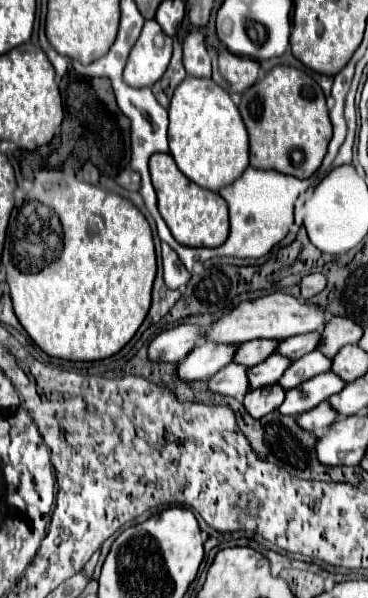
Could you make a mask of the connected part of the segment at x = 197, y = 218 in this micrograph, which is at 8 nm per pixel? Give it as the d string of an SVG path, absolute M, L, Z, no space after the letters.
M154 153L150 157L150 175L158 197L158 211L180 245L218 247L226 241L228 205L216 191L202 189L188 177L184 177L168 153Z

